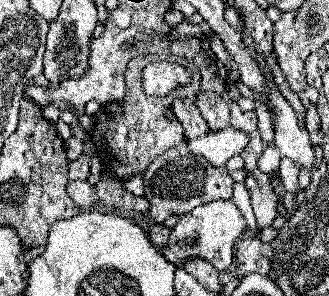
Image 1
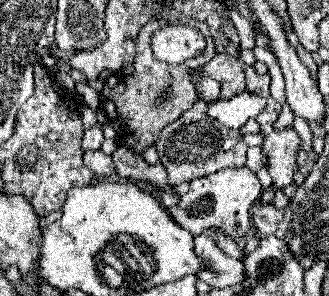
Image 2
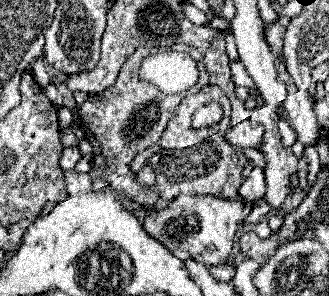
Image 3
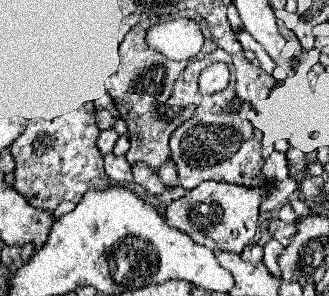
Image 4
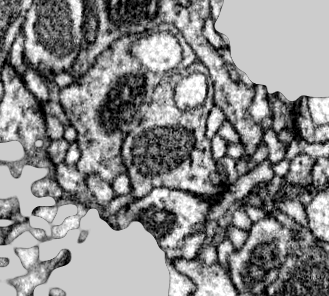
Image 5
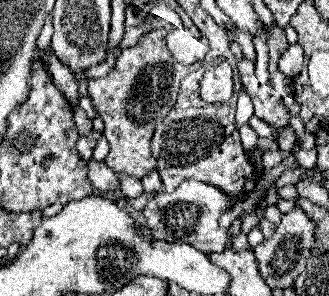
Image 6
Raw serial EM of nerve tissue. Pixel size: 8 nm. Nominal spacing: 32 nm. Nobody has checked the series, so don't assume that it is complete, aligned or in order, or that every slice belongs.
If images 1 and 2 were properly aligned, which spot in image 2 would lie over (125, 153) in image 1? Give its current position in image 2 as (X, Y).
(139, 119)

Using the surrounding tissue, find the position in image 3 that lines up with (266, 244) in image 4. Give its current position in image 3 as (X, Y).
(239, 261)

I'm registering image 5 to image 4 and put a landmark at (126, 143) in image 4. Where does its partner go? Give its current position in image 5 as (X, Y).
(78, 150)

